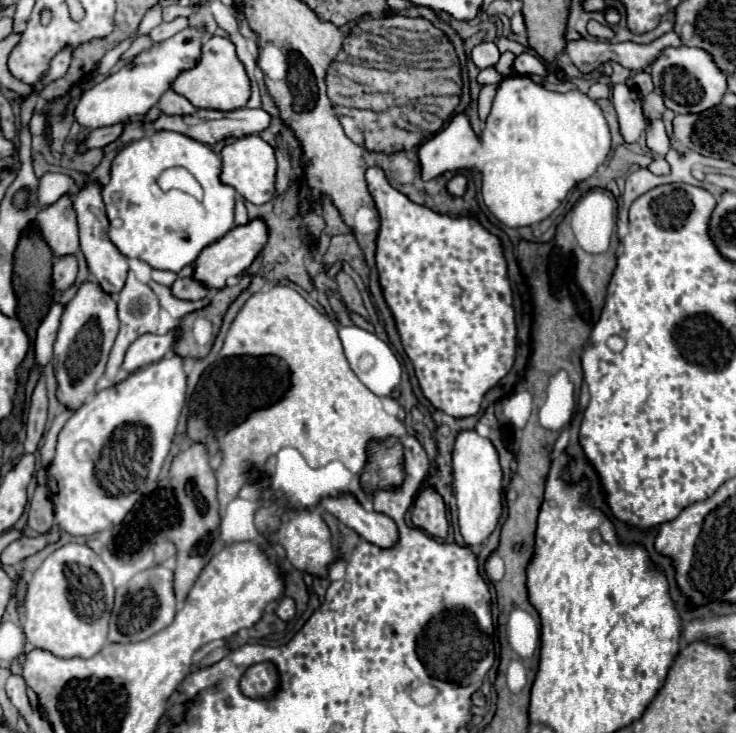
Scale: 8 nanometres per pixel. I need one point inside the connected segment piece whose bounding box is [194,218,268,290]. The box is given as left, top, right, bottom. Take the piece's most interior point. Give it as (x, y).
(231, 255)

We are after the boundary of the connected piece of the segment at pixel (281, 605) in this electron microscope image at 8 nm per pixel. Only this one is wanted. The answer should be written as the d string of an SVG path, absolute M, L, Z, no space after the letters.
M284 596L280 602L278 602L278 608L276 608L276 614L282 618L282 620L292 620L296 616L296 602L288 596Z

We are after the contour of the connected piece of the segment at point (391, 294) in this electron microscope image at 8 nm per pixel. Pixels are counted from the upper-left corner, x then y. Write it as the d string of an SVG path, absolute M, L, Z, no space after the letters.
M368 168L366 182L368 182L370 194L376 200L376 208L380 212L380 232L378 232L376 240L376 267L378 274L380 274L380 286L382 286L386 304L396 318L398 334L402 338L402 344L404 344L404 350L406 350L408 358L414 364L420 388L422 388L424 396L434 404L436 409L455 418L474 416L480 410L484 394L502 380L502 378L492 378L492 376L504 374L504 370L508 374L512 364L514 364L514 356L516 356L516 322L514 322L512 288L510 288L510 282L508 282L508 266L506 266L506 258L504 258L504 246L502 246L498 236L490 234L472 216L448 216L448 214L440 214L440 212L434 212L426 206L420 206L420 204L412 202L408 196L404 196L402 192L398 192L396 188L390 186L390 182L386 180L384 170L380 170L380 168Z

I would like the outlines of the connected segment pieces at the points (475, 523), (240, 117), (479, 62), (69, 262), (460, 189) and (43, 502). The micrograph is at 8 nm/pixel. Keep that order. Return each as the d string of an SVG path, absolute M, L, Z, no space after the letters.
M460 430L452 450L452 488L458 500L460 532L468 546L482 544L502 516L502 468L498 452L476 430Z
M240 108L240 110L232 110L232 112L220 112L220 110L196 110L190 116L160 116L156 122L148 124L144 122L146 130L172 130L172 132L180 132L184 136L190 136L202 144L216 144L220 140L226 138L242 138L242 136L250 136L250 134L258 134L262 130L266 130L270 126L270 114L262 108Z
M482 42L478 44L474 50L472 50L472 62L478 66L478 68L488 68L488 66L494 66L500 58L500 52L496 48L494 42Z
M66 254L66 256L58 256L54 258L54 286L58 290L66 290L68 286L74 284L76 280L76 272L78 272L78 262L74 254Z
M455 175L447 184L446 189L450 195L462 196L467 188L467 180L463 175Z
M38 486L30 500L28 526L42 534L42 532L48 532L52 524L54 524L54 512L52 512L52 502L48 500L48 490L46 486Z

